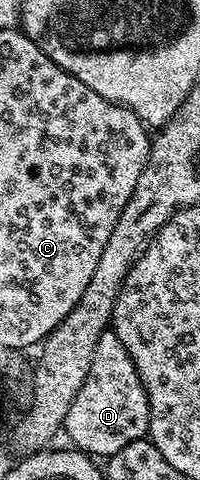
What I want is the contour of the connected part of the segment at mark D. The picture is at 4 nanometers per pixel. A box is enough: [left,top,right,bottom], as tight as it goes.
[62,329,149,457]

